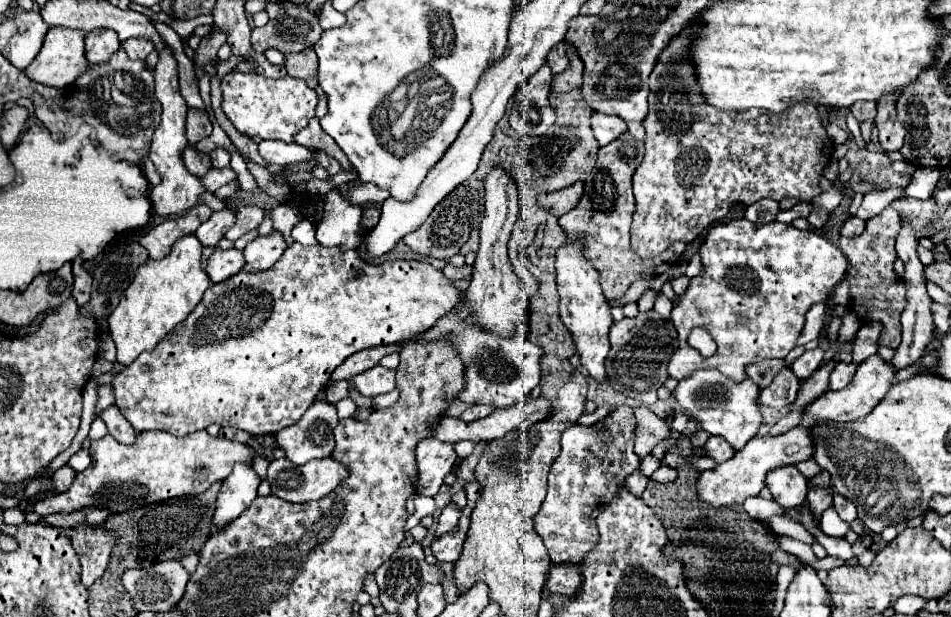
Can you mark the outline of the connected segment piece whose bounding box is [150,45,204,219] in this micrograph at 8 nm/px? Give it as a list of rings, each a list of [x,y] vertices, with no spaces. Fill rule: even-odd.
[[[166,45],[164,49],[158,51],[158,63],[154,67],[154,81],[156,81],[156,97],[162,103],[162,121],[158,125],[158,129],[154,131],[154,139],[152,139],[152,147],[150,147],[150,159],[152,163],[158,167],[158,173],[162,175],[162,183],[150,189],[150,201],[154,207],[154,213],[160,217],[176,217],[186,213],[188,209],[192,209],[198,203],[198,197],[204,193],[204,187],[200,183],[198,177],[194,177],[192,173],[188,173],[188,169],[182,163],[182,151],[188,145],[186,141],[186,113],[188,113],[188,105],[184,101],[184,97],[180,95],[180,87],[178,87],[178,63],[174,59],[174,51]]]

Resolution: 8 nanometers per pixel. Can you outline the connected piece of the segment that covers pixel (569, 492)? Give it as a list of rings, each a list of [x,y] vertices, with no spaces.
[[[630,407],[614,409],[600,425],[572,425],[562,433],[562,451],[552,463],[548,475],[548,495],[536,515],[536,531],[540,533],[552,563],[580,565],[580,559],[598,543],[596,517],[604,511],[626,477],[640,467],[640,457],[634,453],[634,411]]]

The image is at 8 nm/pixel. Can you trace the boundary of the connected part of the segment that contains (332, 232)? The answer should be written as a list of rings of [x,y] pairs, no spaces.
[[[332,189],[324,199],[322,221],[316,225],[318,243],[326,247],[338,247],[342,251],[358,249],[360,219],[362,219],[362,207],[350,203],[340,195],[340,191]]]

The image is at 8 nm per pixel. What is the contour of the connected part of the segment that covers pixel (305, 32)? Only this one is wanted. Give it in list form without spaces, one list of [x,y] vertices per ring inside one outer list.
[[[266,3],[266,13],[270,15],[268,25],[252,29],[252,49],[258,53],[270,47],[280,53],[300,53],[310,49],[322,35],[318,15],[310,11],[308,5],[302,5],[302,13],[300,7],[296,7],[296,21],[286,19],[286,13],[276,17],[276,3]]]

